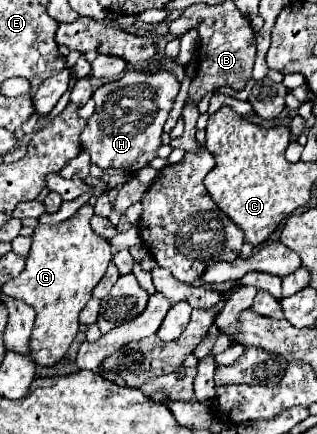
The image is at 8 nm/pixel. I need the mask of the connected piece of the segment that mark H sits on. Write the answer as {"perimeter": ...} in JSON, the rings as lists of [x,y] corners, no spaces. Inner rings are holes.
{"perimeter":[[[162,65],[154,69],[148,67],[148,69],[126,71],[118,81],[98,87],[92,95],[92,99],[96,101],[96,111],[94,115],[90,115],[84,131],[80,133],[82,151],[90,153],[92,163],[102,169],[116,167],[134,173],[146,167],[156,157],[156,149],[162,145],[160,141],[162,127],[170,115],[178,91],[180,91],[180,81],[172,71],[164,69]],[[114,89],[122,89],[122,99],[120,99],[122,111],[112,115],[108,121],[98,121],[98,109],[104,107],[104,103],[110,99],[110,91]]]}

